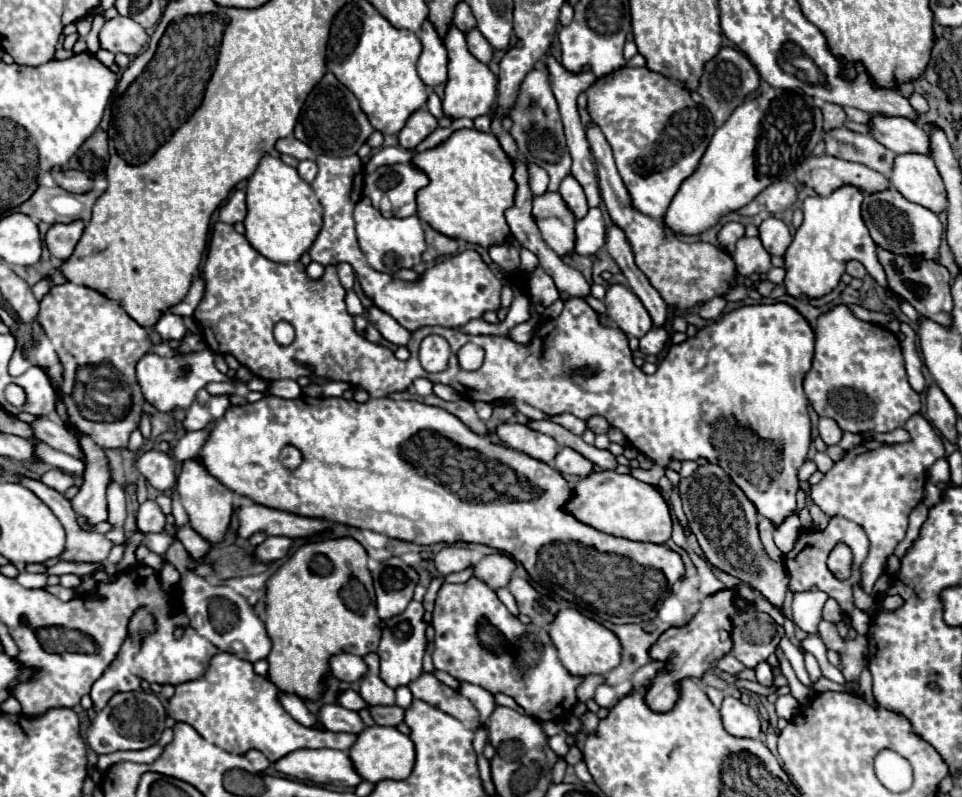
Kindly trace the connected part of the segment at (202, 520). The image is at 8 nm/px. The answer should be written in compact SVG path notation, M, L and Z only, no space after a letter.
M199 457L183 461L181 473L177 477L177 493L183 499L185 511L189 515L189 525L207 541L223 541L225 531L231 523L231 513L235 505L235 493L217 481L201 463Z

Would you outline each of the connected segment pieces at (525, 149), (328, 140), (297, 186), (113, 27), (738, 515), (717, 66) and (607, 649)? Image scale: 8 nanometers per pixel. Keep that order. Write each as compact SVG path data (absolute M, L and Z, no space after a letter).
M531 71L525 77L525 81L521 83L521 91L517 95L517 105L511 111L511 121L513 121L511 135L515 137L515 141L519 145L519 153L527 161L533 161L539 167L543 167L549 173L549 191L557 191L561 181L569 175L571 157L569 157L569 149L565 145L559 107L553 97L547 73Z
M327 73L309 93L295 125L295 137L299 141L309 145L317 155L333 157L355 155L371 133L373 127L367 115L361 111L357 97L343 83L339 83L333 73Z
M263 155L259 167L247 181L247 217L245 237L267 259L275 263L295 263L309 251L323 225L323 209L309 183L281 159Z
M113 17L99 31L99 45L111 53L139 55L149 35L145 29L129 17Z
M703 465L691 477L679 481L683 511L705 557L725 573L757 589L773 607L783 611L785 601L785 565L769 559L757 535L757 511L745 499L745 493L731 481L719 465Z
M723 47L707 65L699 83L699 95L703 97L703 105L711 111L713 121L717 127L721 127L725 123L725 119L729 119L729 115L747 99L749 93L753 93L759 87L759 73L757 69L751 65L751 61L737 49L731 47Z
M561 609L557 619L553 621L549 635L559 651L559 659L571 675L593 675L607 673L615 669L621 661L621 643L617 635L595 619L583 615L579 609Z

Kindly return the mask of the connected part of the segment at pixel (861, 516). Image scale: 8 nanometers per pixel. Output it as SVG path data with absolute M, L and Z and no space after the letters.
M913 415L905 423L905 429L911 435L909 443L887 445L879 441L865 441L847 451L847 455L825 473L823 481L813 485L809 491L813 503L819 505L827 517L845 515L865 529L871 541L869 555L861 567L865 593L873 591L873 583L883 573L885 559L895 551L897 543L905 539L909 513L923 499L925 473L929 465L945 457L941 437L925 417Z

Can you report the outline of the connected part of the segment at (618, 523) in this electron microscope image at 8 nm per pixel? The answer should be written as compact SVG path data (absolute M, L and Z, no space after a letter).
M597 471L589 477L583 477L577 485L573 485L573 495L563 505L563 511L573 515L577 521L615 537L657 545L663 545L671 539L669 507L661 493L655 487L637 481L635 477L619 475L617 471Z

